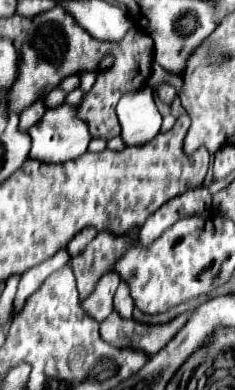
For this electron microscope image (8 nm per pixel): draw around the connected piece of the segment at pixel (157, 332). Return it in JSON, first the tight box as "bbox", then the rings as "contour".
{"bbox":[99,312,191,356],"contour":[[[113,312],[99,328],[101,338],[105,342],[109,342],[115,348],[133,348],[133,350],[141,350],[147,356],[153,356],[157,350],[161,350],[161,346],[165,346],[173,334],[177,334],[177,330],[185,324],[185,318],[191,312],[185,312],[183,316],[167,322],[167,324],[159,324],[159,326],[147,326],[135,320],[123,320],[119,318],[117,312]]]}

